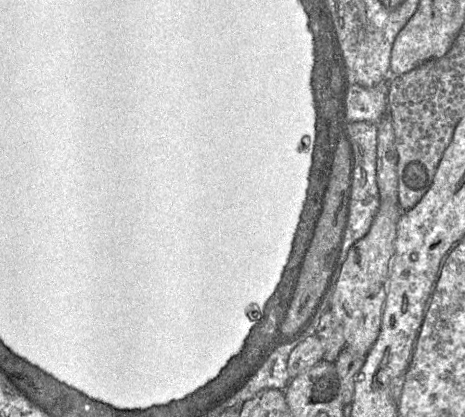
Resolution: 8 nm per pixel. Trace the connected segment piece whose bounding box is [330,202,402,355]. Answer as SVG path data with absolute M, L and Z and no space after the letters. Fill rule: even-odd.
M382 202L368 233L349 250L342 266L330 310L343 327L345 349L367 354L381 329L387 283L395 254L397 225L402 215L398 202Z

